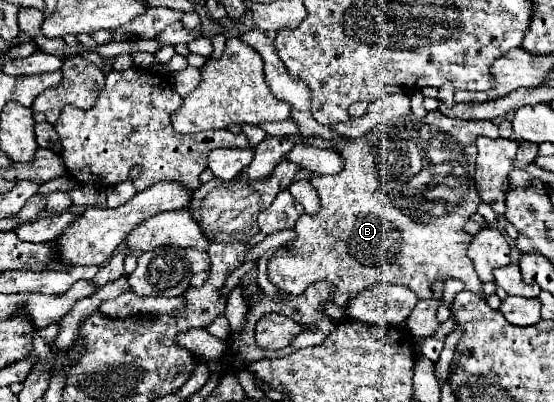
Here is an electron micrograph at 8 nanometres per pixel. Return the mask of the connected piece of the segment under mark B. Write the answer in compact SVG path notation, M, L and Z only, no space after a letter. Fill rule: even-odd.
M428 112L426 118L416 118L412 114L408 116L402 116L402 118L394 118L390 120L388 124L380 124L370 136L366 136L364 140L356 138L350 142L340 142L338 144L338 152L344 156L344 168L342 172L334 174L334 176L320 176L320 178L312 178L312 184L314 188L318 190L320 194L320 204L322 204L322 210L316 212L316 214L302 214L298 220L296 220L296 226L294 226L294 232L296 232L296 238L286 242L284 246L274 250L274 254L270 256L268 260L268 280L282 292L290 292L290 294L300 294L302 290L306 290L306 286L310 282L316 282L316 280L330 280L334 282L336 286L336 294L334 294L334 304L340 306L342 310L348 308L348 302L362 290L368 290L372 288L374 284L378 282L392 282L392 284L402 284L406 288L410 288L418 300L428 300L432 298L432 292L430 292L430 286L436 282L436 280L446 280L446 278L458 278L464 282L466 290L470 292L476 292L480 294L480 280L478 280L478 274L474 270L474 262L468 258L468 248L472 244L472 236L468 232L464 232L464 224L468 222L468 218L476 212L476 208L480 206L480 198L478 198L478 190L474 186L474 170L476 170L476 156L478 156L478 148L476 148L476 140L480 136L488 136L488 138L500 138L498 134L498 126L490 120L474 120L474 122L468 122L468 120L456 120L456 118L448 118L444 116L442 112Z

